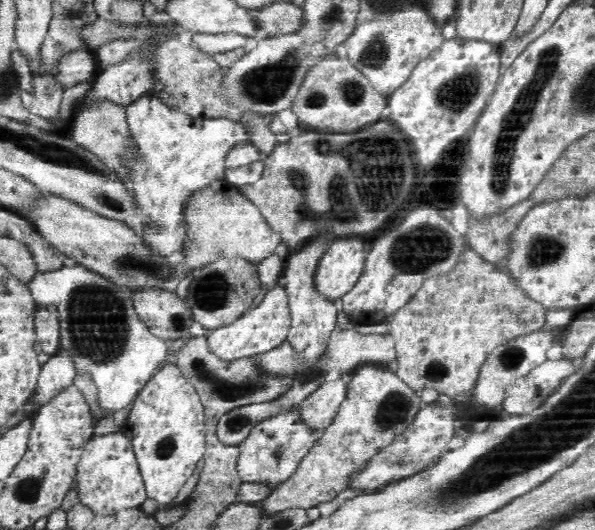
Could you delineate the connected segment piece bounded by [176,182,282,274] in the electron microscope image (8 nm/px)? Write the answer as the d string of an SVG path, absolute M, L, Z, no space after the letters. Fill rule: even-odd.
M216 183L202 191L192 200L187 212L191 243L184 248L186 262L177 265L176 272L192 271L198 267L208 266L218 260L246 259L255 264L276 254L282 238L263 217L260 209L246 200L236 187L226 183Z

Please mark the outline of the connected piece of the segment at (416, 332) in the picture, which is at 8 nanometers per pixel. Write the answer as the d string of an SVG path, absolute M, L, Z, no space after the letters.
M464 250L454 271L424 282L407 307L388 320L388 325L392 327L392 338L396 342L396 359L400 361L396 373L417 392L428 388L454 397L474 388L484 362L492 351L508 343L508 340L534 332L544 326L545 320L544 309L518 291L514 280L502 266L490 266L476 251Z

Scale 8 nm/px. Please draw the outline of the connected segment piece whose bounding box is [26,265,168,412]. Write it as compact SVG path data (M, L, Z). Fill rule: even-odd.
M81 266L56 272L36 273L26 283L36 305L55 305L60 313L61 347L74 358L78 372L88 370L100 389L100 403L119 411L136 400L167 358L168 344L152 334L135 308L135 294L122 289Z

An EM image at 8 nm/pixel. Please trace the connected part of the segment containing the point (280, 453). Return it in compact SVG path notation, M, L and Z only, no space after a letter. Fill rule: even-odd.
M292 408L290 415L285 415L260 424L252 436L240 444L243 449L239 460L239 473L244 482L280 484L288 480L298 468L300 461L316 444L319 434L308 430L298 417L297 408Z

